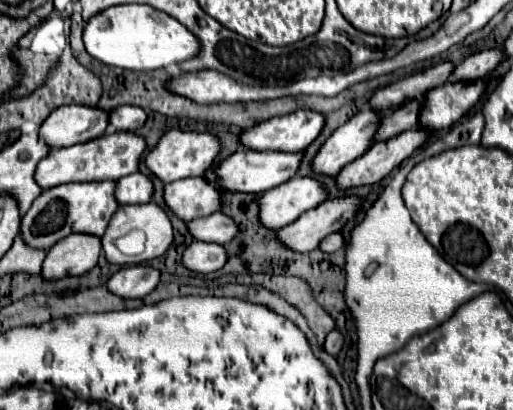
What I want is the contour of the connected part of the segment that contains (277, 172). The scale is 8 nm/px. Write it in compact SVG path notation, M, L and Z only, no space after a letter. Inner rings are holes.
M237 149L233 155L223 159L217 169L217 185L221 191L231 193L265 193L291 177L295 177L299 169L301 153L279 153L279 151L251 151L251 149Z

